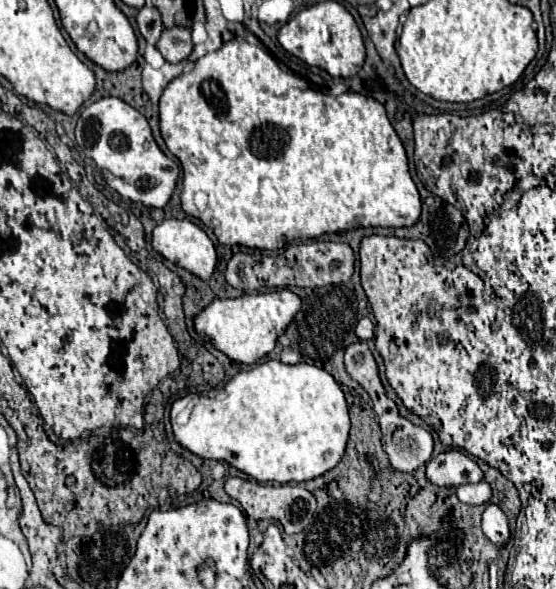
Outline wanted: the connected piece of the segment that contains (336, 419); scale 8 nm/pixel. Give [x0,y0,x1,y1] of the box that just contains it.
[171,361,349,483]

